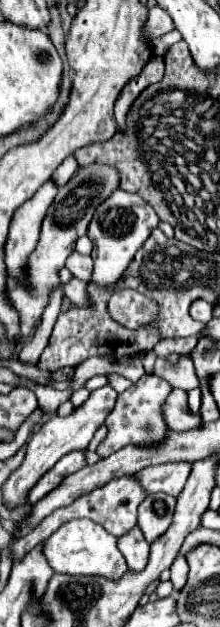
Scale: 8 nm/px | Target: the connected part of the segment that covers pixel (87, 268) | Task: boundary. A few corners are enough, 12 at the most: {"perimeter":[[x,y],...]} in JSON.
{"perimeter":[[72,252],[66,268],[74,278],[88,282],[92,258]]}

